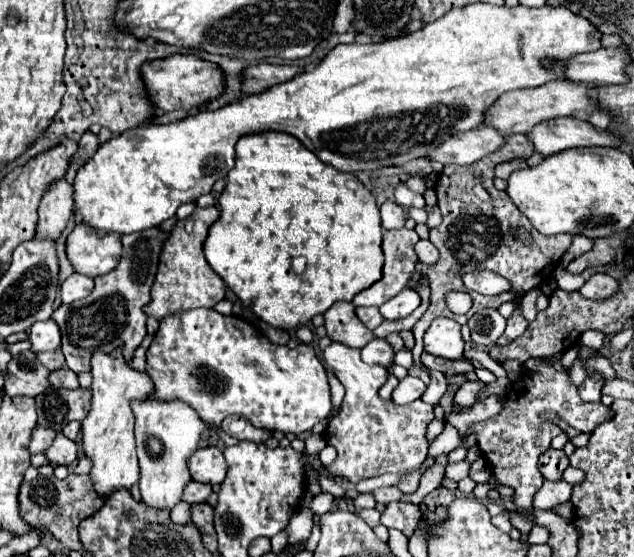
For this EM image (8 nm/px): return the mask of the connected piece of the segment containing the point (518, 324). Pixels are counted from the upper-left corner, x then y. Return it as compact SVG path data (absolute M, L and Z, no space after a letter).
M516 311L512 317L508 317L508 325L506 331L502 333L502 337L496 343L512 343L516 337L520 337L524 333L524 329L528 327L526 319L520 315L520 311Z

